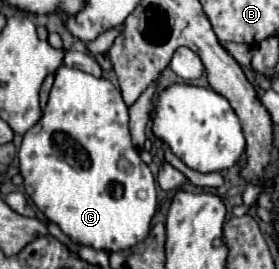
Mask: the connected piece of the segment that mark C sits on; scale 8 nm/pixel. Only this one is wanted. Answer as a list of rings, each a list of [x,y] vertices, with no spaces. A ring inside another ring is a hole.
[[[61,66],[41,120],[23,136],[19,166],[27,194],[51,222],[81,246],[119,252],[143,242],[151,232],[151,220],[157,208],[155,178],[131,144],[127,122],[127,106],[121,92],[109,80]]]

